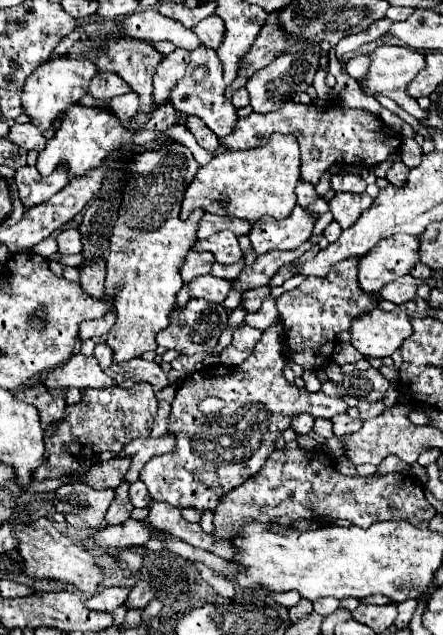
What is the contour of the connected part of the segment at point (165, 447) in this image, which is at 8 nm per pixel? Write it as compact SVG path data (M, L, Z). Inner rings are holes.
M166 433L158 439L152 439L152 437L140 437L140 439L134 439L130 441L128 445L124 445L122 453L118 453L118 457L130 457L130 469L126 471L126 477L124 481L126 483L134 483L138 481L138 475L140 475L140 469L144 467L144 463L156 455L164 455L164 453L170 453L174 449L174 435Z

